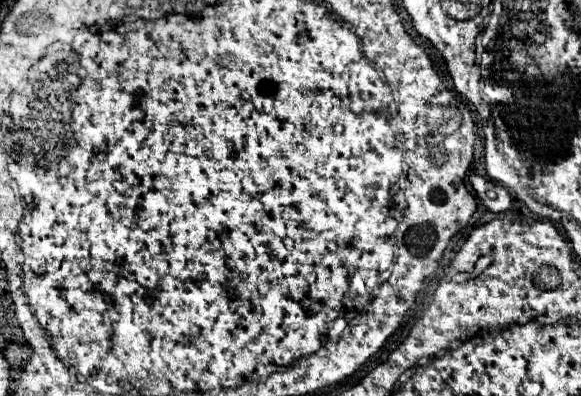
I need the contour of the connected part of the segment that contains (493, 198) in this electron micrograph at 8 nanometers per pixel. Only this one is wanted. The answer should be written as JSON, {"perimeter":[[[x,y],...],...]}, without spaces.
{"perimeter":[[[470,175],[470,185],[480,197],[480,201],[492,211],[492,213],[502,213],[510,207],[510,195],[504,187],[496,185],[494,181],[480,177],[480,175]]]}

